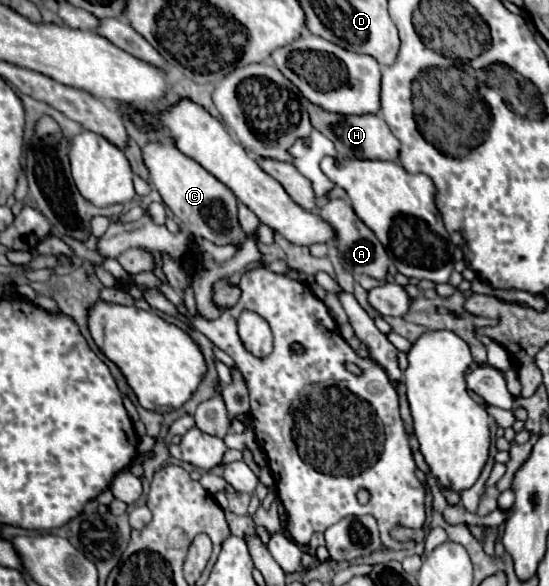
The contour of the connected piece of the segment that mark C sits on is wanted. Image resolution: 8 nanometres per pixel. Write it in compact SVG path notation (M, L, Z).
M174 141L148 143L146 147L142 147L142 153L144 153L144 163L150 171L150 183L154 183L154 187L162 195L164 205L170 207L176 219L192 235L204 237L214 245L242 247L246 243L248 235L240 227L240 221L238 221L236 195L222 181L218 181L212 173L208 173L194 159L180 153L174 147Z

